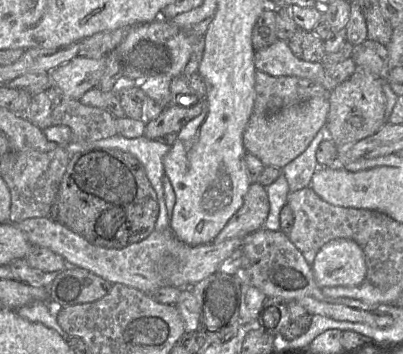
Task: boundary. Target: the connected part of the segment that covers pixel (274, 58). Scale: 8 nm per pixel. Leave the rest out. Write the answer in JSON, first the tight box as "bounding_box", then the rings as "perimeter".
{"bounding_box":[254,39,340,92],"perimeter":[[[280,39],[264,49],[255,51],[254,64],[256,70],[271,76],[296,76],[310,79],[329,92],[340,84],[328,76],[320,62],[308,62],[297,58],[287,42]]]}

